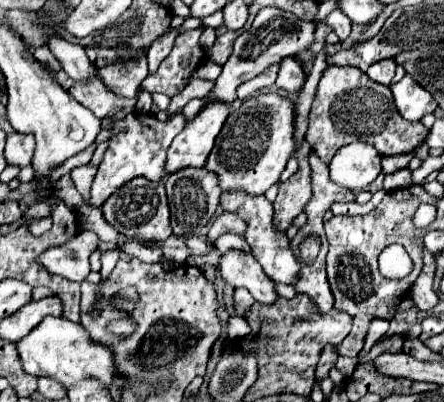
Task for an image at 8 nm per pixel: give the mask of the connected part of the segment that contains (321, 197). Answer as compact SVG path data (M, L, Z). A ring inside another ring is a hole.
M314 151L310 153L310 167L312 167L312 199L304 209L304 213L308 215L308 221L298 229L296 237L292 239L292 251L296 251L296 253L298 253L298 243L308 233L318 233L322 237L322 233L324 233L324 225L322 225L324 211L328 211L336 201L344 201L344 203L356 201L352 191L346 191L346 189L338 187L336 183L330 183L328 165L322 163Z

